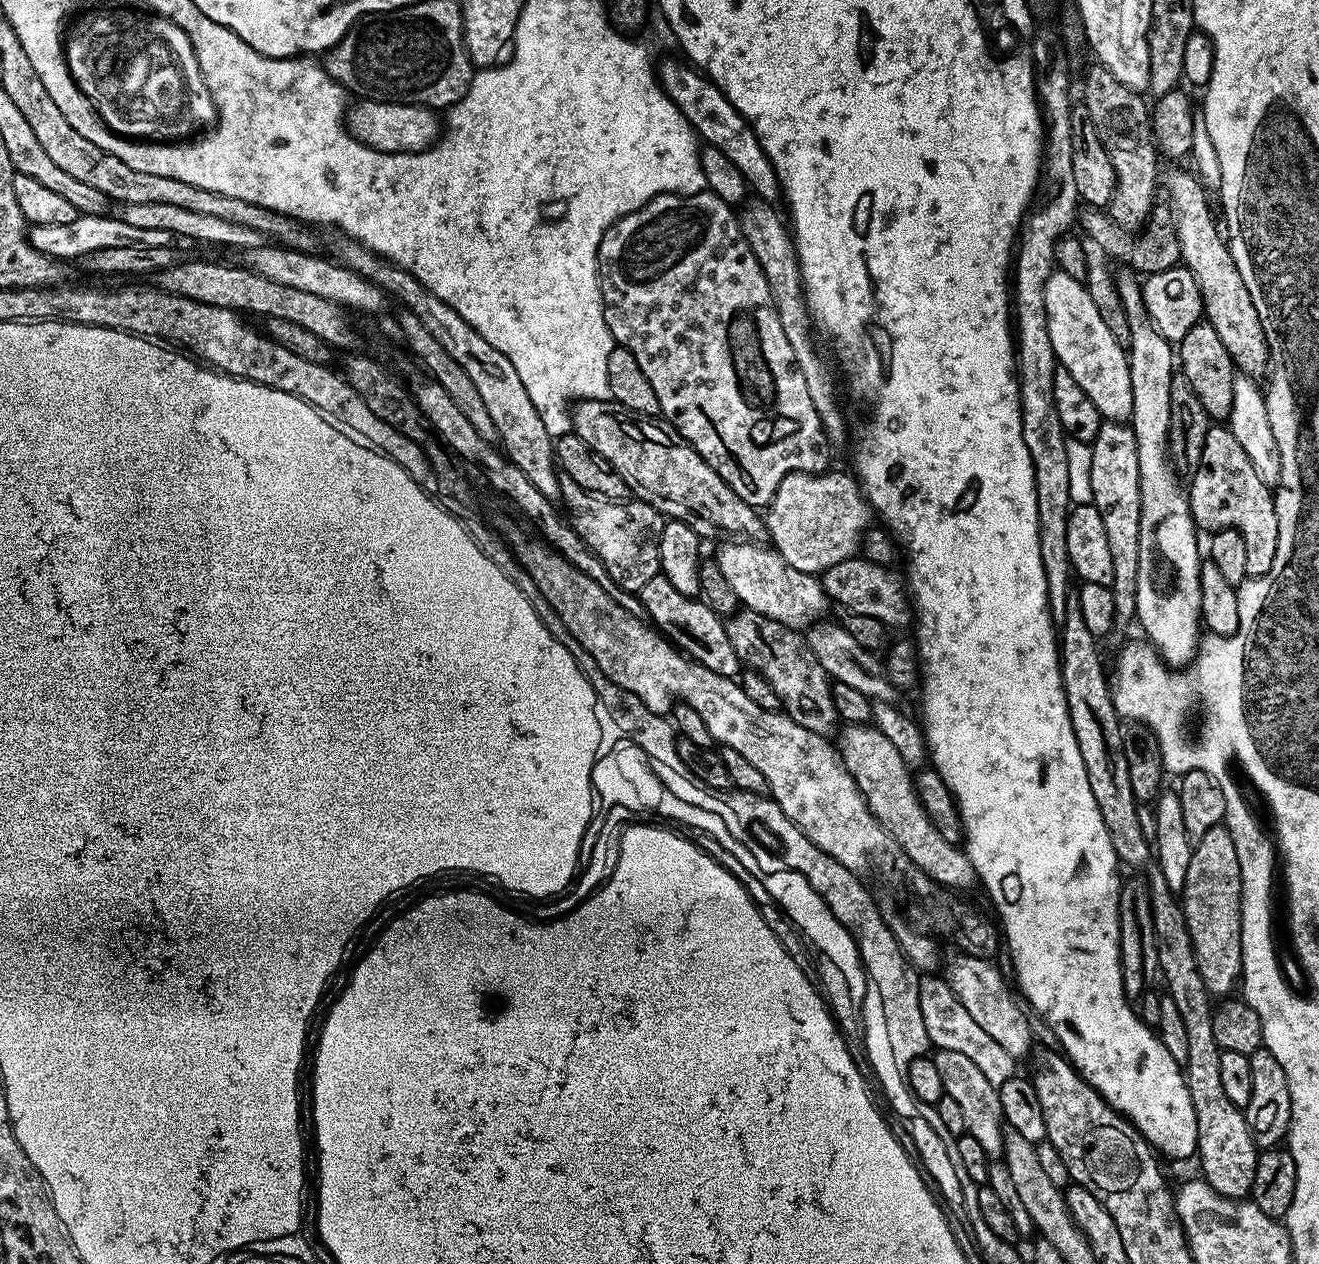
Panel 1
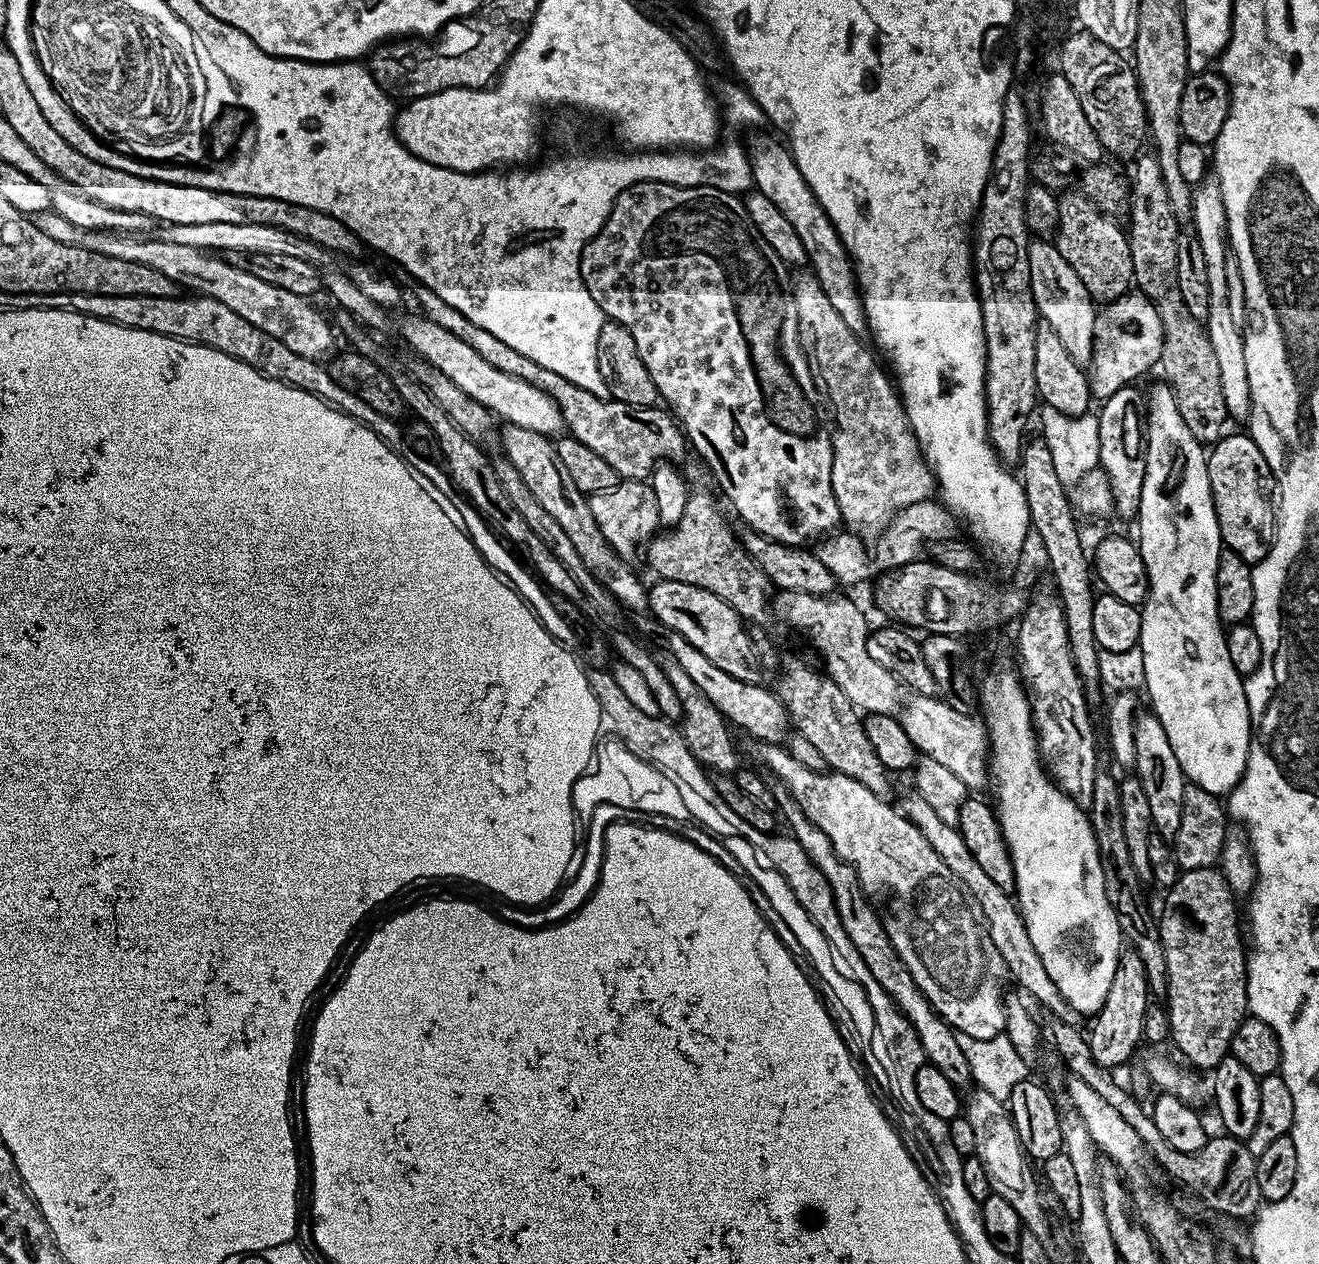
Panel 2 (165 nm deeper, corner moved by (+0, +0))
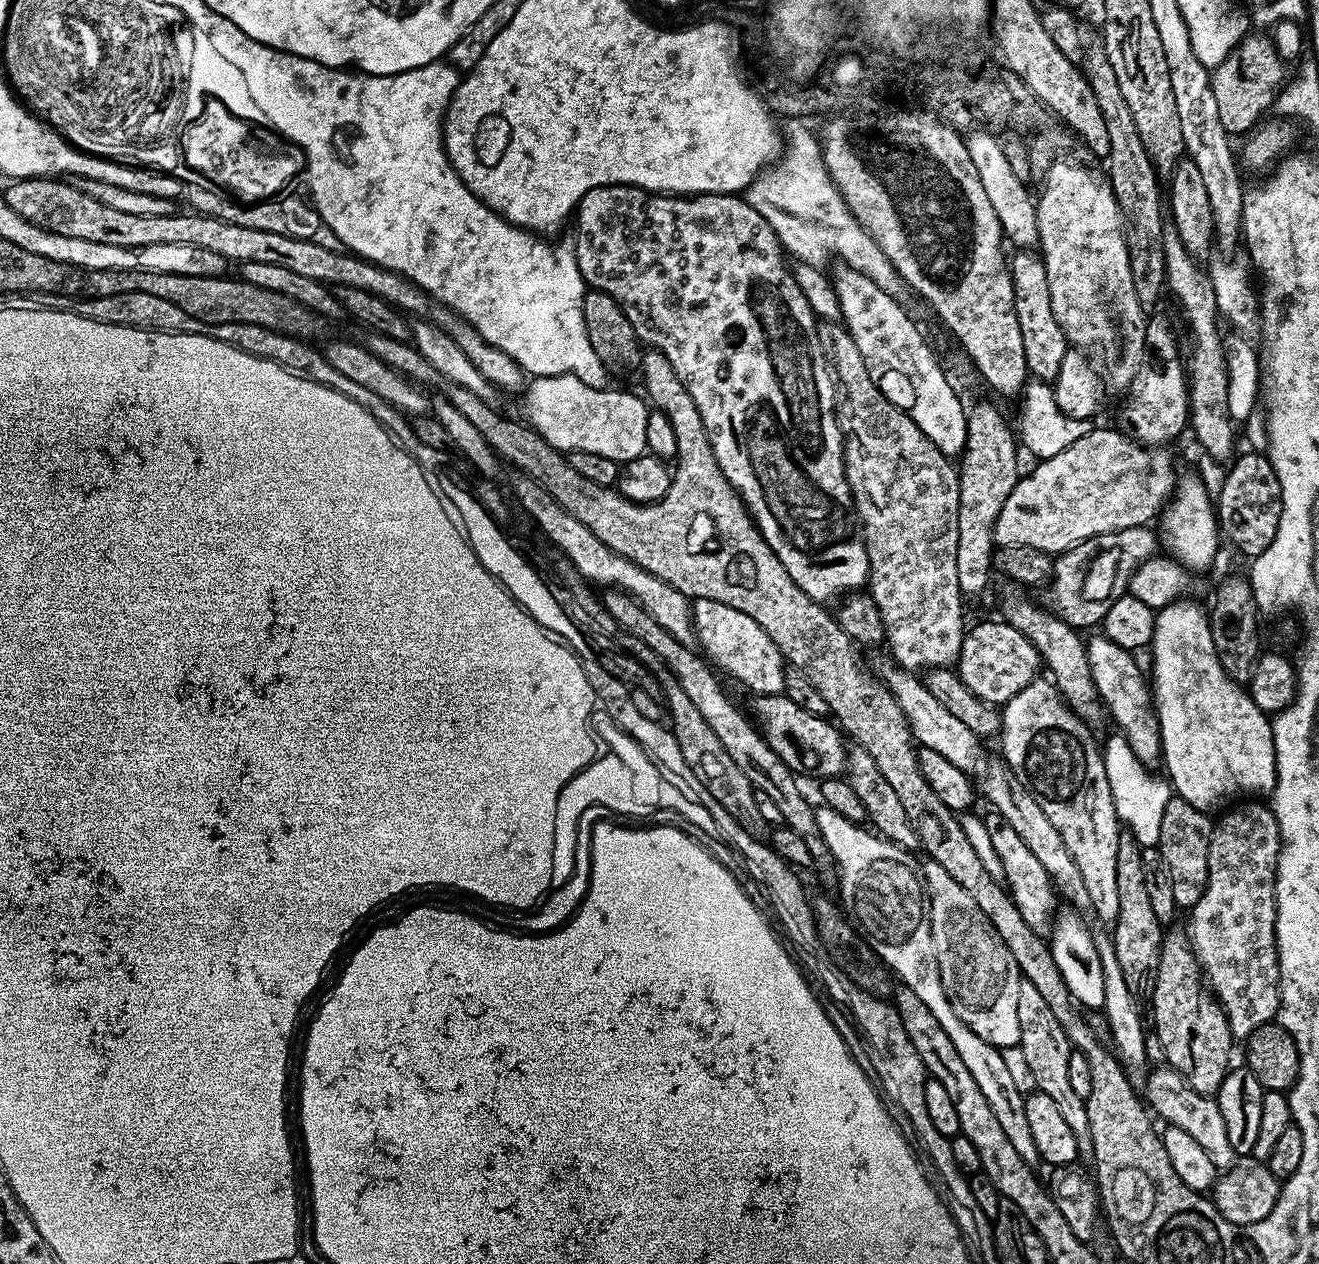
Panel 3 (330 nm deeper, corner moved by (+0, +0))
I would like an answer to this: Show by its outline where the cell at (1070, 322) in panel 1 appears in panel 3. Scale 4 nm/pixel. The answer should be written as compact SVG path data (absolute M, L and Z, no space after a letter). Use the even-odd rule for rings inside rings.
M976 130L967 137L970 162L974 162L974 170L978 170L978 178L982 182L982 190L986 190L986 198L990 198L990 206L994 206L994 214L998 214L1001 233L1020 250L1032 250L1040 243L1038 234L1038 218L1036 217L1036 200L1027 192L1025 181L1019 180L1010 170L1010 162L1006 162L1006 154L1002 154L1002 146L995 135Z

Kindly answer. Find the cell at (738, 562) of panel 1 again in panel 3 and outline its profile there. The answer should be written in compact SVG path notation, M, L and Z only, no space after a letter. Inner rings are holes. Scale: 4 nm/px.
M888 658L881 662L878 675L894 694L898 706L902 706L902 714L906 714L915 743L920 748L938 750L942 758L954 762L954 766L958 766L958 770L963 772L983 773L986 755L984 756L984 748L980 745L983 744L981 737L976 736L974 730L970 730L970 726L965 726L959 718L954 718L954 714L950 714L950 710L946 710L946 706L942 706L942 702L934 698L934 694L930 694L927 683L919 675L907 670L898 670L897 665Z

